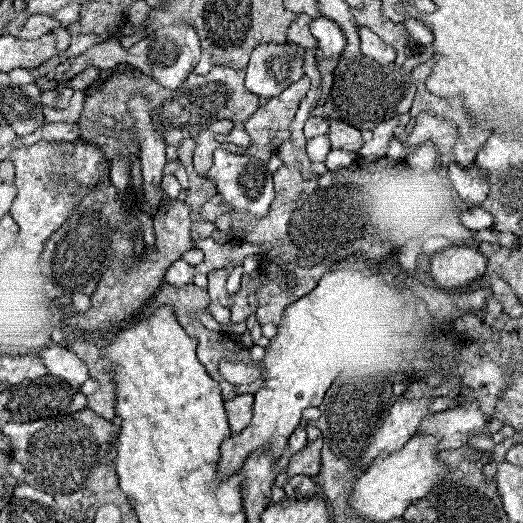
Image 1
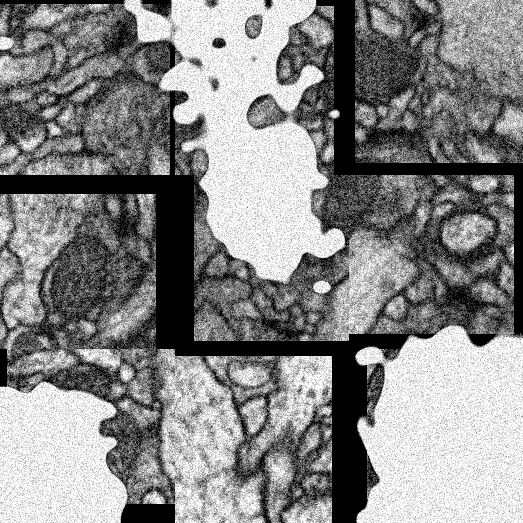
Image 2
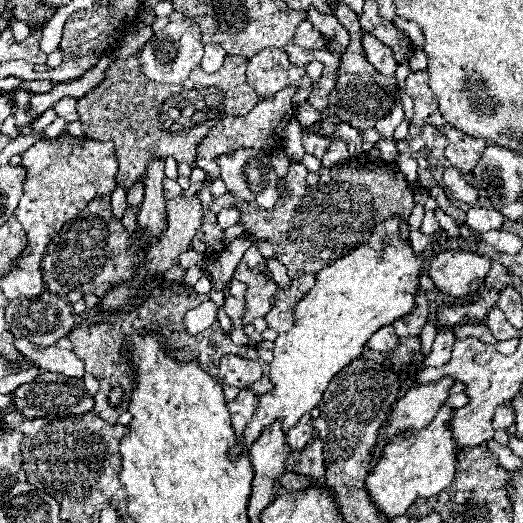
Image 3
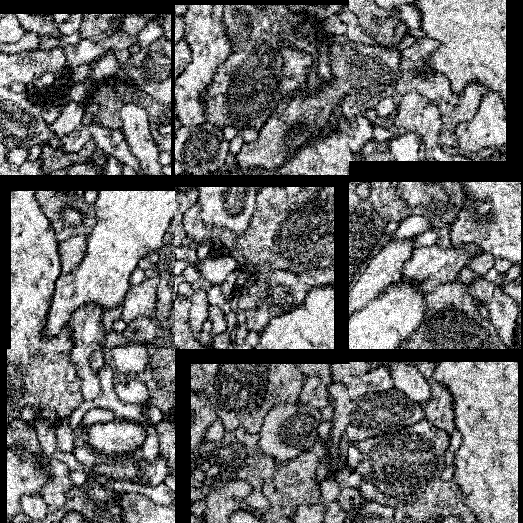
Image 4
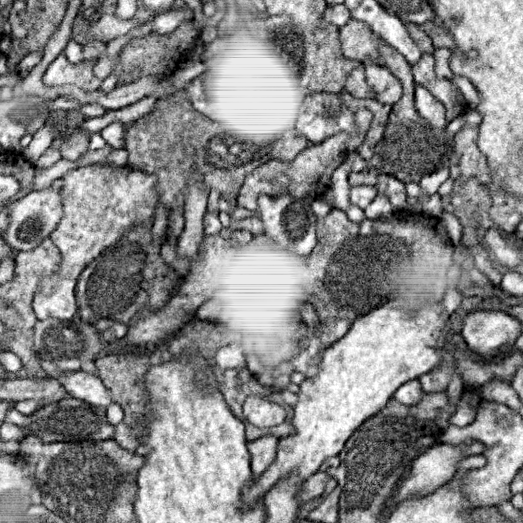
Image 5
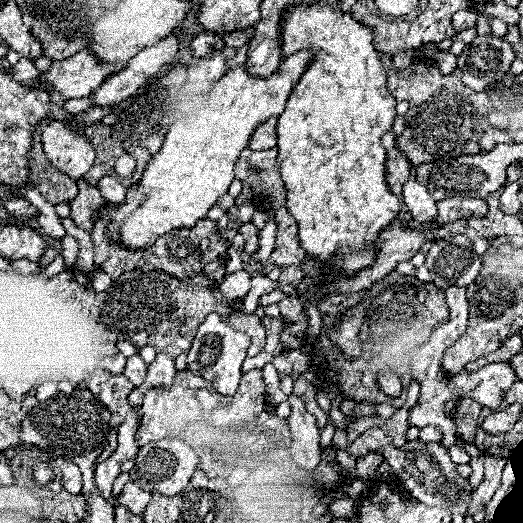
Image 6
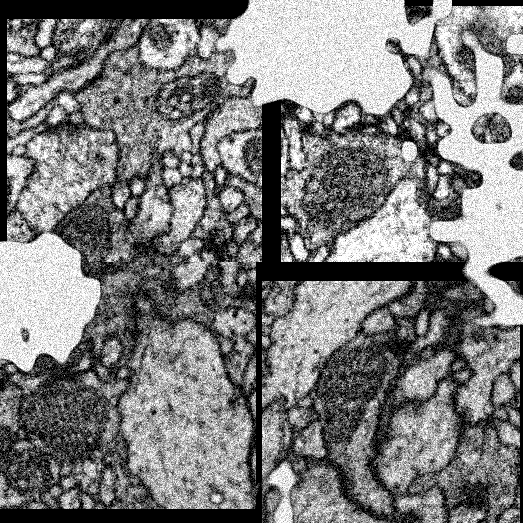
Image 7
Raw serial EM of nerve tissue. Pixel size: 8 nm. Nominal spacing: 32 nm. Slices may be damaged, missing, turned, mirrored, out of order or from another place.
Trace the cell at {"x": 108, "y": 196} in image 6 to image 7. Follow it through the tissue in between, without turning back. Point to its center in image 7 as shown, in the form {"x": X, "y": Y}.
{"x": 381, "y": 321}

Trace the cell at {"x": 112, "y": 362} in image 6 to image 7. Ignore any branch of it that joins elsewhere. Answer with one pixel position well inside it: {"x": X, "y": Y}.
{"x": 348, "y": 117}

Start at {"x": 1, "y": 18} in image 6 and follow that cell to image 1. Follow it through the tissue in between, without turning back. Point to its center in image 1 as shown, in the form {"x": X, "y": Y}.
{"x": 511, "y": 481}

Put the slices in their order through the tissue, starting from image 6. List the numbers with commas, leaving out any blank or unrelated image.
6, 4, 1, 2, 5, 3, 7

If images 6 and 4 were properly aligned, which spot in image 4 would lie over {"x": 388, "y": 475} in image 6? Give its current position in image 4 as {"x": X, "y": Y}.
{"x": 48, "y": 110}

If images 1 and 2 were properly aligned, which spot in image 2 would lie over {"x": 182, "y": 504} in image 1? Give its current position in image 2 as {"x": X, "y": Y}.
{"x": 202, "y": 511}

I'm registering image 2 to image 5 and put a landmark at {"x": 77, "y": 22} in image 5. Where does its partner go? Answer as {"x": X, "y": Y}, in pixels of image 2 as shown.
{"x": 14, "y": 15}

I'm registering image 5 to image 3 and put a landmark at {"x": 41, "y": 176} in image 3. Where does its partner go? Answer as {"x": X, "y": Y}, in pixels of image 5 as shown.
{"x": 83, "y": 201}

